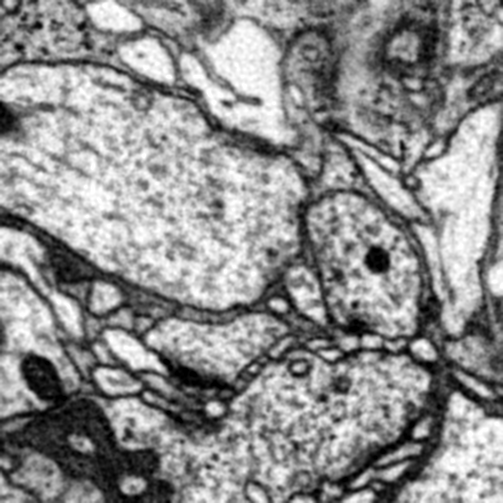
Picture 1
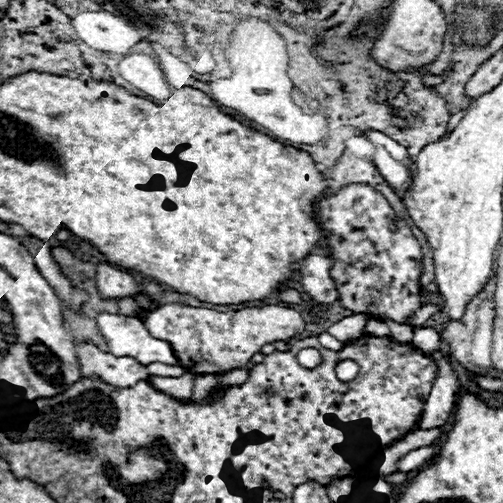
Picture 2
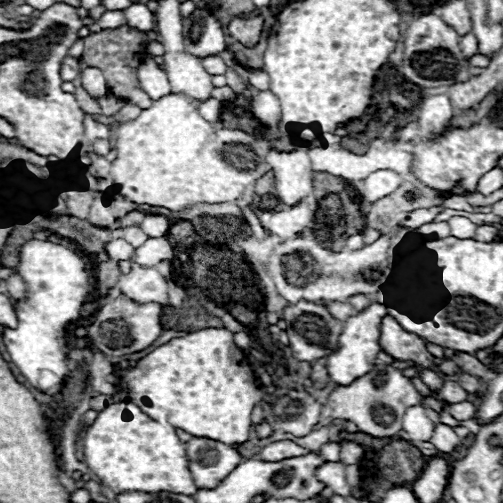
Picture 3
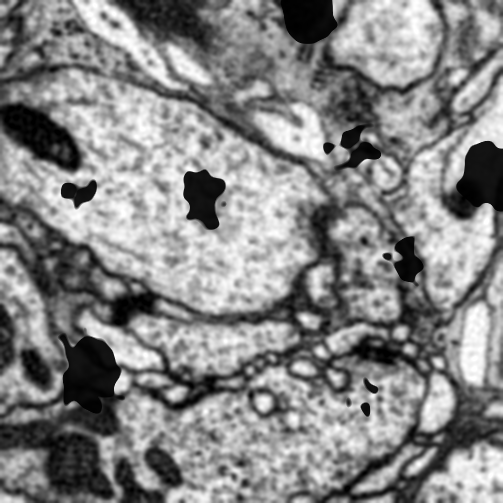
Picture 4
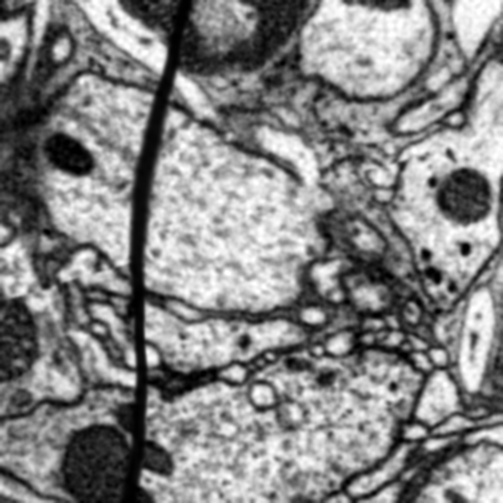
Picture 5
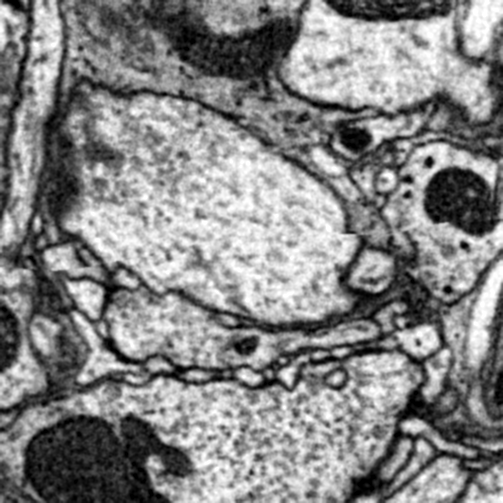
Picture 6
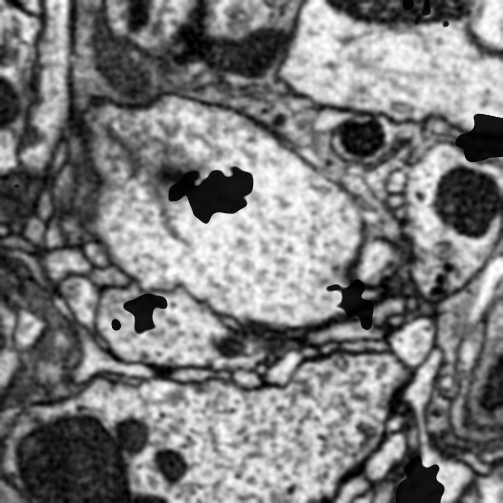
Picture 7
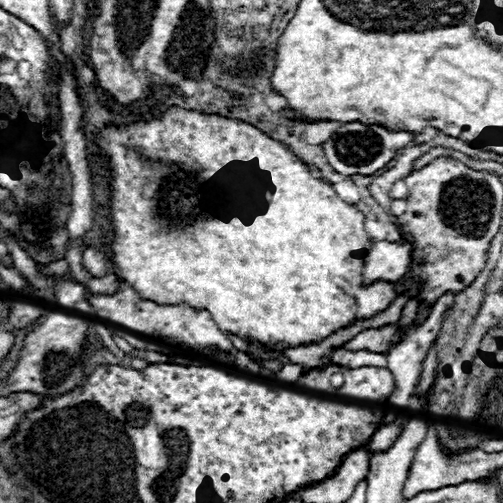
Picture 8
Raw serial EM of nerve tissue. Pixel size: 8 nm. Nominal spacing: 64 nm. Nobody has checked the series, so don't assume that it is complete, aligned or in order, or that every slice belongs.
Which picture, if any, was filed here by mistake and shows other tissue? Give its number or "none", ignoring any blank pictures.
3

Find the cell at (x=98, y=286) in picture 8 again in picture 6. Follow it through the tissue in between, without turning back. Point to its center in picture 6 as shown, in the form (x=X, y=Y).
(x=124, y=279)

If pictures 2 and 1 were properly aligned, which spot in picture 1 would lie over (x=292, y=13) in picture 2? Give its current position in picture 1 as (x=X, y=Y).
(x=285, y=23)

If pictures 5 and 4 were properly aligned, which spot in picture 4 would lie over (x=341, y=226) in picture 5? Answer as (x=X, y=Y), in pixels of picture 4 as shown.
(x=346, y=230)

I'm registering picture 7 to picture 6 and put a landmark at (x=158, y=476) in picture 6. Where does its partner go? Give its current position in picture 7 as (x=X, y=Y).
(x=150, y=476)

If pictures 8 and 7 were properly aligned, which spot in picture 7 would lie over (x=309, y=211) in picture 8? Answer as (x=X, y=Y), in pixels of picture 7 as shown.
(x=311, y=201)

